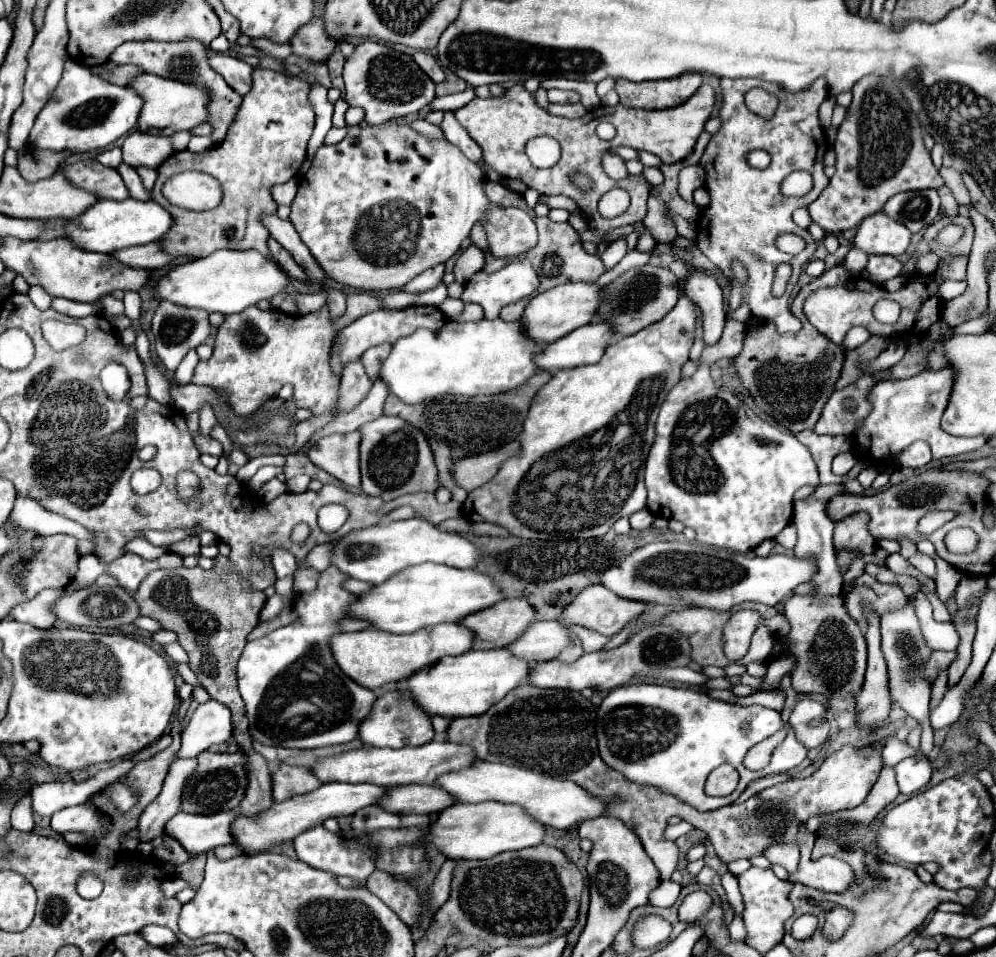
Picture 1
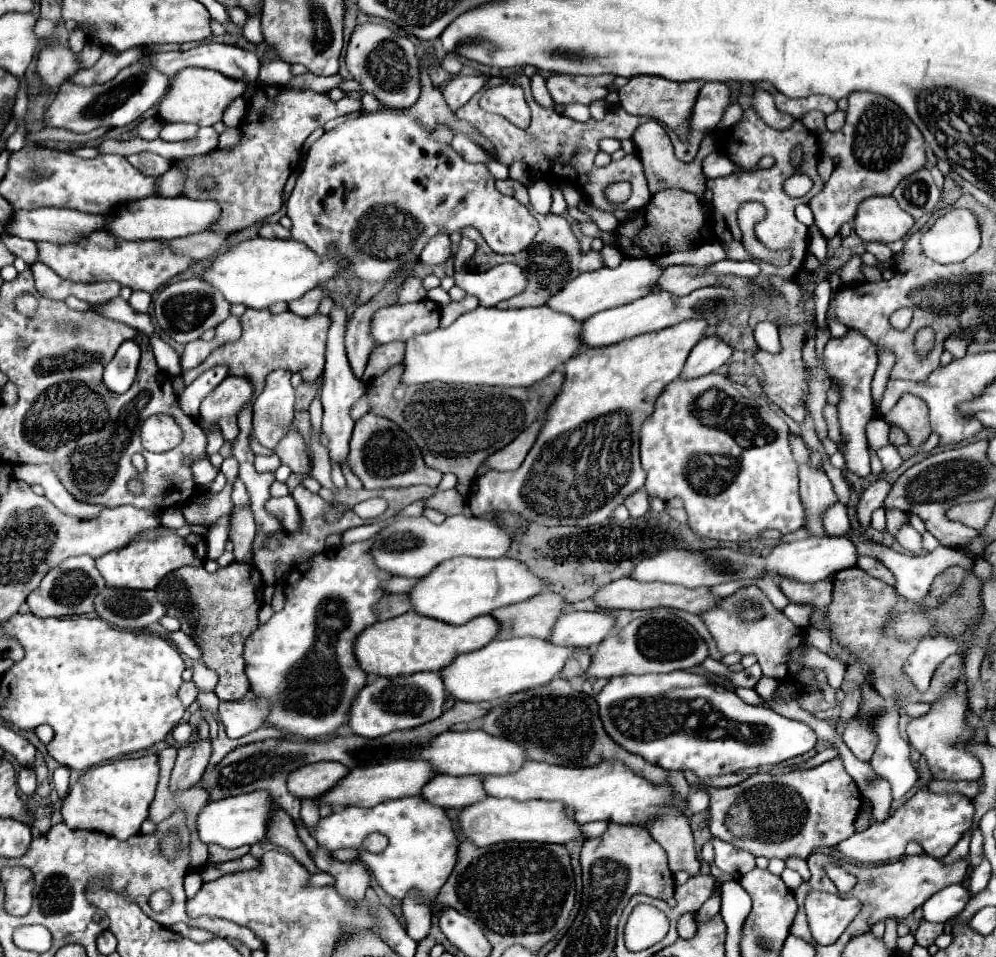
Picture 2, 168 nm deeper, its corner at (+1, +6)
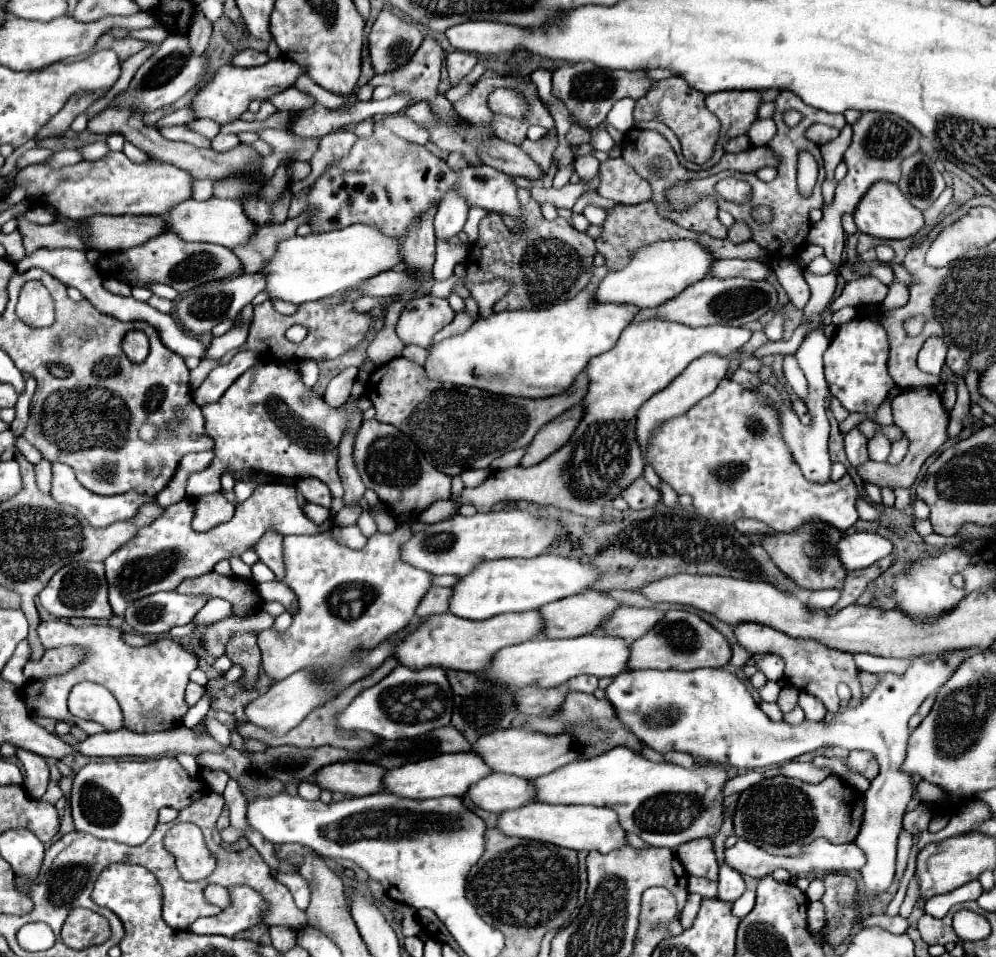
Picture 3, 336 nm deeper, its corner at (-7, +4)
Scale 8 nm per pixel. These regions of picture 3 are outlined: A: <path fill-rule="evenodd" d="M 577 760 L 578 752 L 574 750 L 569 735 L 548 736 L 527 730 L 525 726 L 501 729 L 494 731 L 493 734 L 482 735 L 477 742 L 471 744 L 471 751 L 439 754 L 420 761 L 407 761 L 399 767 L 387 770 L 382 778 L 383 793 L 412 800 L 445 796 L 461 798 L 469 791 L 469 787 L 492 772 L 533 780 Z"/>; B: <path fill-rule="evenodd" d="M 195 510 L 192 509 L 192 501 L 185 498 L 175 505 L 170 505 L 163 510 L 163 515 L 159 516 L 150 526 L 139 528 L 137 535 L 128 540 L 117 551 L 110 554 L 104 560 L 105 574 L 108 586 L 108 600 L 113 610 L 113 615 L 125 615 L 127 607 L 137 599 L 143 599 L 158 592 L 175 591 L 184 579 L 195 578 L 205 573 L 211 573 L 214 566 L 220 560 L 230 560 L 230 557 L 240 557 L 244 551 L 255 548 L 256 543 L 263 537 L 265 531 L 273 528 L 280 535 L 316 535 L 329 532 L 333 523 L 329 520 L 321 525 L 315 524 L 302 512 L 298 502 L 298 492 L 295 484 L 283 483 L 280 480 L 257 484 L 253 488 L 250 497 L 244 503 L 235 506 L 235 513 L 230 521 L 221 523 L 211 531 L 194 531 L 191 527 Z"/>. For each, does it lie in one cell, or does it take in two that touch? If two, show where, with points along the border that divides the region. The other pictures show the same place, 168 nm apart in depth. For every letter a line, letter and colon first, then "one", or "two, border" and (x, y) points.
A: two, border (471, 750), (482, 760), (493, 771)
B: one

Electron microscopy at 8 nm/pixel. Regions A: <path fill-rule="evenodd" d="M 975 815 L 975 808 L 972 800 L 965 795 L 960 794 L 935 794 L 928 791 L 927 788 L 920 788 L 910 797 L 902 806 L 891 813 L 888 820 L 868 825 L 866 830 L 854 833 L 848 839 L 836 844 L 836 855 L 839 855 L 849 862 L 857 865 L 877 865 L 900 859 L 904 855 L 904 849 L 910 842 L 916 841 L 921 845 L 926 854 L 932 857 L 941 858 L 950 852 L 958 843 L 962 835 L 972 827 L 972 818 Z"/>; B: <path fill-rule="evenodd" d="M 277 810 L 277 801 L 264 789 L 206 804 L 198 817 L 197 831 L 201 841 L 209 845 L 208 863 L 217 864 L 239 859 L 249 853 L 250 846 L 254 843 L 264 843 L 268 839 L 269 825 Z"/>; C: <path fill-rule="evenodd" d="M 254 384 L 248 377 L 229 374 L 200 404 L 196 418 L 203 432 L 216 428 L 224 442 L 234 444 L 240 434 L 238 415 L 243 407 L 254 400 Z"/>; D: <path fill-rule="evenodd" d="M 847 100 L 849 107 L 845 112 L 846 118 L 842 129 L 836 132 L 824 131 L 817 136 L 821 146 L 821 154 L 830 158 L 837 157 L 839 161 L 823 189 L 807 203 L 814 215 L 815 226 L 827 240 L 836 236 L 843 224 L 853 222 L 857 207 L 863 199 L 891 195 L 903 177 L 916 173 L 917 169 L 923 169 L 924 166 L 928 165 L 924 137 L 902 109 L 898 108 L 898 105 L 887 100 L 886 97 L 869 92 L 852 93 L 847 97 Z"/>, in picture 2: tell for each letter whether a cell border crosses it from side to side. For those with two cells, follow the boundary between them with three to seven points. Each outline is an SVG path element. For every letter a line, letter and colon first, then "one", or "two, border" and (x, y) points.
A: one
B: two, border (208, 844), (213, 842), (227, 848), (235, 848), (244, 844), (249, 846)
C: one
D: one

